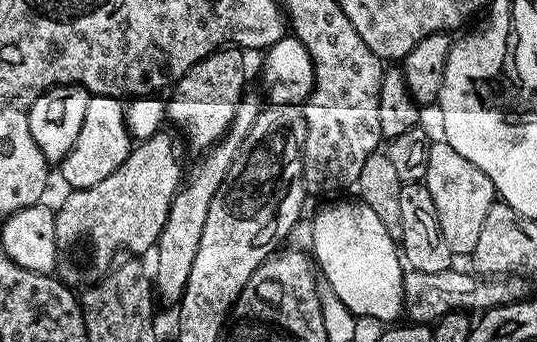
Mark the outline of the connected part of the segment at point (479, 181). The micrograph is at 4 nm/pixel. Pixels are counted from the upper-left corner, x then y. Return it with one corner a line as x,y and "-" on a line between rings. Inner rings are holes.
436,141
430,149
430,161
426,161
423,184
430,189
430,197
434,197
434,209
438,209
438,225
442,229
444,243
452,250
453,256
470,257
478,245
486,213
490,213
492,204
498,199
490,177
486,177
478,165
466,161
462,153
454,150
454,145

